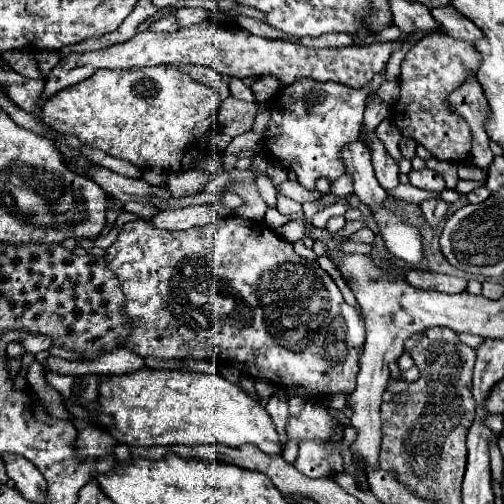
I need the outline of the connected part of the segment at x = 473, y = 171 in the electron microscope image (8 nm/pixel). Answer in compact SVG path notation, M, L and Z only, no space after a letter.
M459 165L459 179L471 179L471 181L485 181L485 179L487 179L487 171L483 171L483 169L477 169L475 165L471 165L471 167Z

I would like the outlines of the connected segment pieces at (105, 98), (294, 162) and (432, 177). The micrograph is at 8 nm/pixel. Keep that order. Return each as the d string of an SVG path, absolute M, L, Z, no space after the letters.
M141 67L109 71L99 69L89 79L51 95L43 105L45 125L63 135L77 137L91 149L101 149L111 157L125 159L139 169L163 167L167 171L187 171L209 155L209 133L219 113L219 99L215 91L203 83L193 81L185 71L175 67Z
M295 81L293 85L283 85L271 97L271 101L267 101L271 103L271 117L267 129L263 131L263 145L269 149L269 153L273 151L281 167L297 173L303 187L314 189L317 177L329 177L333 181L345 173L339 159L341 147L357 141L359 137L365 97L367 91L359 91L335 81Z
M425 169L425 171L411 171L409 173L409 183L413 187L419 187L419 189L427 189L427 191L443 191L445 189L445 181L439 173L431 171L431 169Z

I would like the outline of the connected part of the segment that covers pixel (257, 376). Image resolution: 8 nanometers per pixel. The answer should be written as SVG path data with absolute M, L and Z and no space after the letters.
M229 215L223 217L221 221L211 221L209 225L203 227L193 227L187 231L161 231L155 229L149 221L137 219L125 225L125 229L121 229L117 241L105 249L105 261L109 265L109 269L117 275L121 291L125 295L123 301L123 315L127 317L129 325L131 325L131 333L125 339L125 347L135 351L139 357L157 357L157 359L185 359L185 357L193 357L193 359L219 359L225 363L231 363L235 367L239 367L245 375L249 375L255 381L267 381L273 387L301 387L305 393L313 393L313 397L329 397L329 395L349 395L353 391L355 385L355 377L357 377L357 357L361 353L361 345L365 343L365 325L363 319L359 317L359 313L345 303L339 287L335 285L335 281L329 277L327 271L323 271L319 267L317 261L305 259L301 255L297 255L293 251L293 245L283 241L273 229L263 227L263 223L259 221L249 221L237 215Z

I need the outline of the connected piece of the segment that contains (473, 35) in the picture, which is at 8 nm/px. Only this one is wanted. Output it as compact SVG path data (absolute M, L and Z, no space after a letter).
M453 5L431 9L431 15L435 17L435 21L441 23L443 31L449 33L449 37L455 37L455 39L461 39L461 41L469 41L469 43L473 43L473 41L483 37L481 29L477 25L473 25L457 9L453 9Z

